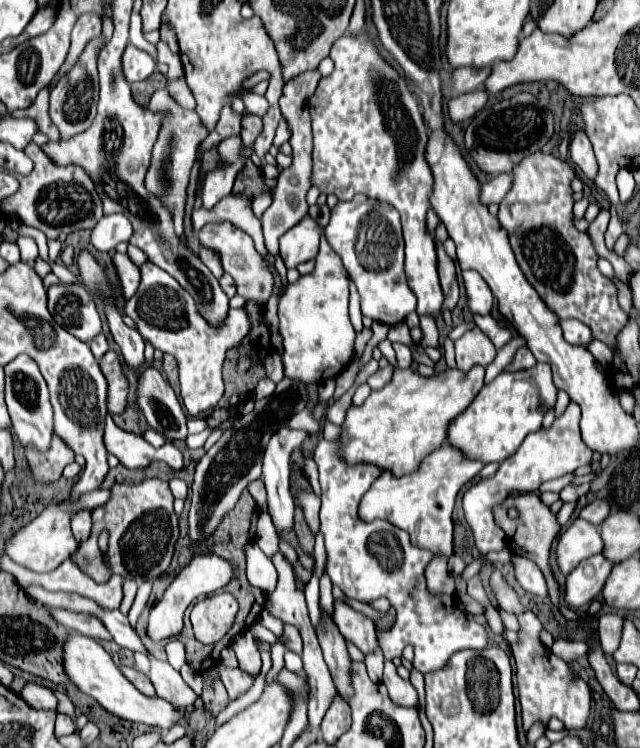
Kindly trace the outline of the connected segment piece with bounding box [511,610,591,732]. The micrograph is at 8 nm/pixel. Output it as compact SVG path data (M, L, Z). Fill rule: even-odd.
M531 610L519 614L519 642L511 646L513 658L517 662L517 686L519 686L519 700L521 700L521 714L523 714L523 728L525 732L531 728L535 720L547 720L551 716L559 718L567 730L585 728L589 718L589 696L591 690L581 676L571 674L565 660L557 658L549 648L539 642L541 622Z

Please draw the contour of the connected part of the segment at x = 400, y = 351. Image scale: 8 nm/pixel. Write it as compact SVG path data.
M393 343L393 348L396 353L398 365L401 368L409 368L413 361L410 349L401 343Z

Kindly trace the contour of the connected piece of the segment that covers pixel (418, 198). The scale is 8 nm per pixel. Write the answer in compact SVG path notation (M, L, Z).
M363 32L359 36L343 34L333 42L329 58L335 62L333 72L319 80L315 94L309 98L309 114L313 136L313 169L311 183L323 194L335 194L339 200L351 200L355 194L365 194L371 200L381 200L391 204L401 214L403 238L405 242L404 270L411 290L417 296L417 314L441 314L443 292L437 276L437 252L435 238L427 232L425 216L431 208L431 168L425 160L425 146L429 142L427 126L423 122L423 112L417 98L411 94L407 80L381 58L373 40Z

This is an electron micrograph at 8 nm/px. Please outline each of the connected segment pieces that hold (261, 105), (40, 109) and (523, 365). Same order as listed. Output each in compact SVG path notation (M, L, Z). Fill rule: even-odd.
M245 88L237 90L237 92L235 92L235 94L231 94L231 96L241 98L241 100L245 102L245 108L247 108L251 114L257 114L257 116L263 116L263 114L267 112L267 108L269 108L269 104L267 104L267 98L265 98L265 96L259 96L259 94L249 92L249 90L245 90Z
M43 88L39 92L39 96L37 96L33 106L29 106L25 110L17 110L13 116L15 118L33 118L37 128L39 128L39 132L43 132L49 138L49 142L59 142L61 140L57 126L49 118L49 92L47 92L47 88Z
M523 346L517 350L512 364L507 366L504 371L514 372L517 370L530 369L535 364L536 360L531 351L526 346Z

